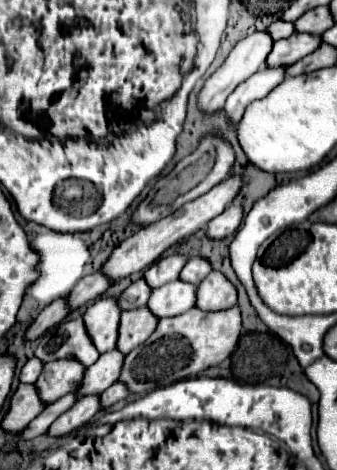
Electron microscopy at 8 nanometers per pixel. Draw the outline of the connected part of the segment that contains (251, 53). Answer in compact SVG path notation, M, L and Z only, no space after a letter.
M254 32L250 34L248 38L240 40L232 52L228 54L228 58L224 60L224 64L204 82L204 86L200 88L198 92L198 108L202 112L208 112L208 114L214 114L218 110L224 108L224 102L226 98L230 96L230 92L234 92L234 88L238 84L242 84L242 80L248 80L254 72L258 72L266 60L266 56L270 54L270 48L272 48L272 38L268 36L268 32Z

